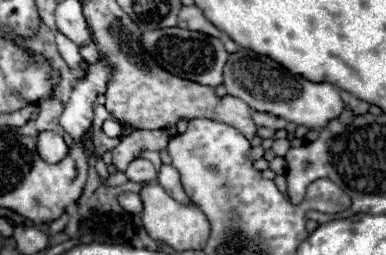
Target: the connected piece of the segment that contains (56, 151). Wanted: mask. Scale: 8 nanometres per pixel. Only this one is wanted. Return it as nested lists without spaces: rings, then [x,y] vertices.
[[[49,130],[39,132],[39,136],[37,136],[37,152],[45,162],[55,164],[55,162],[63,160],[67,156],[67,150],[69,150],[69,146],[65,144],[65,140],[59,134],[49,132]]]

